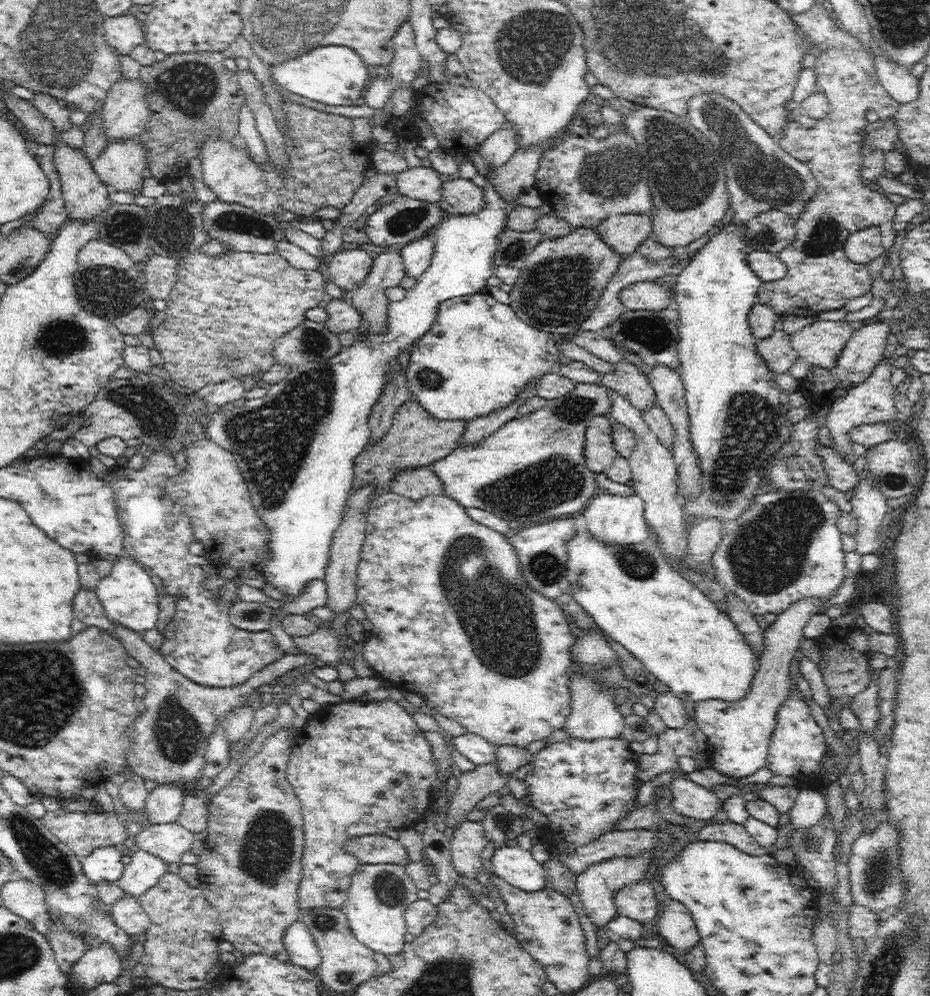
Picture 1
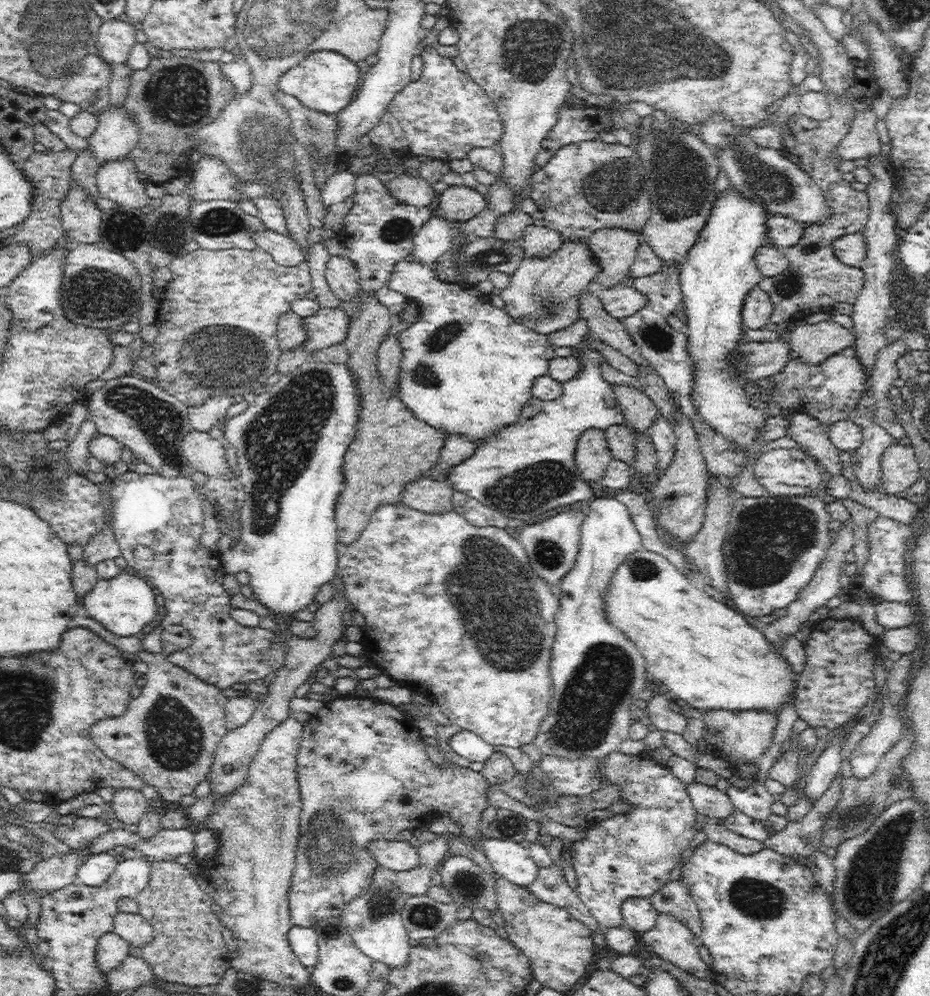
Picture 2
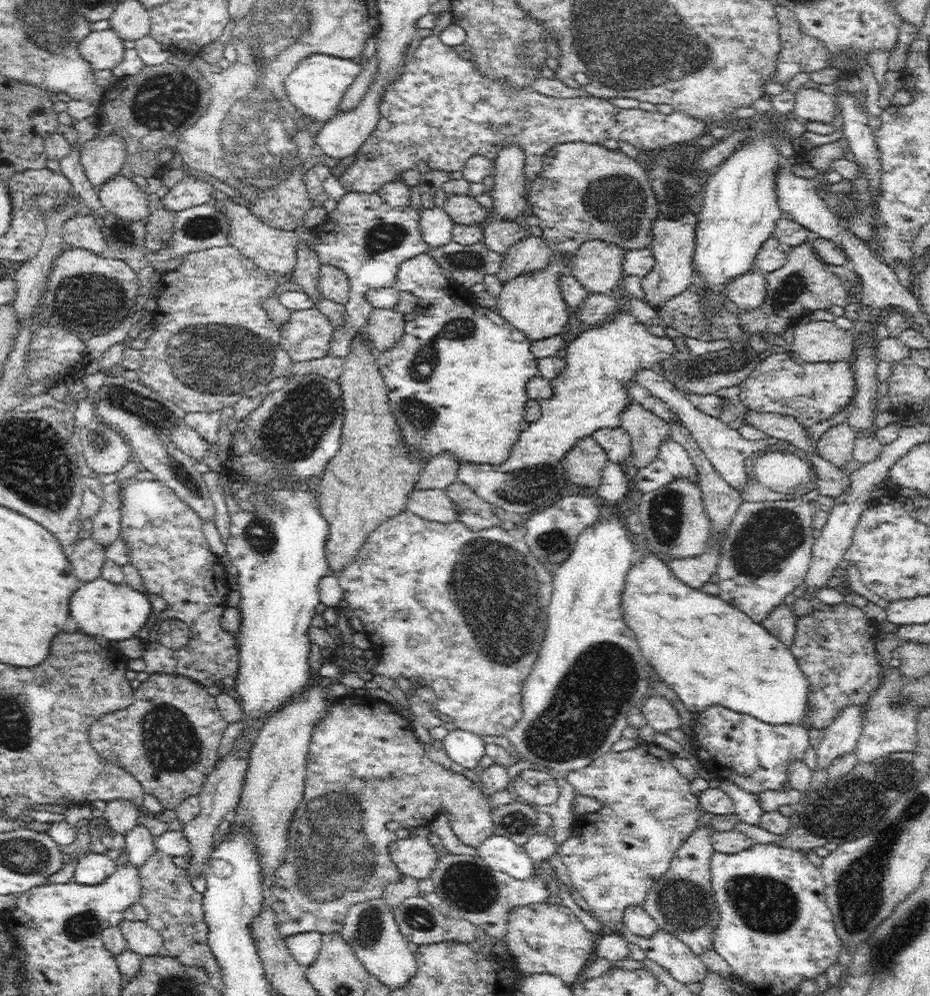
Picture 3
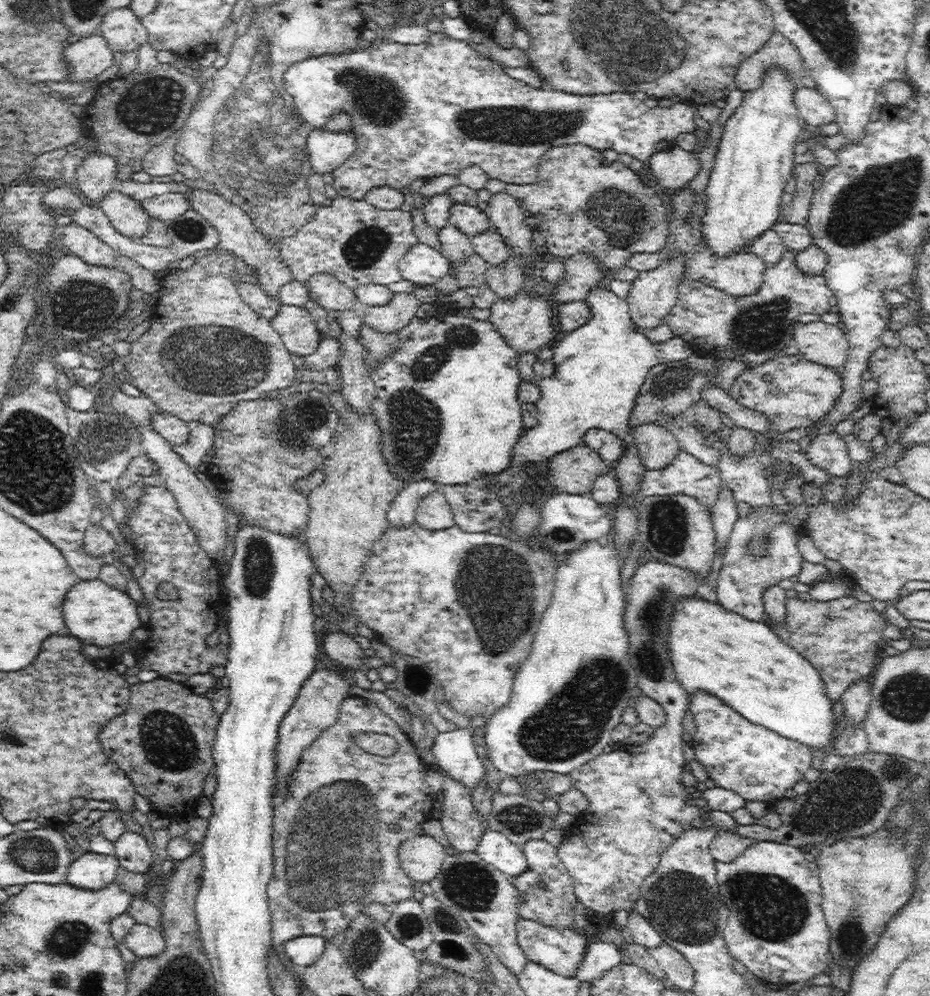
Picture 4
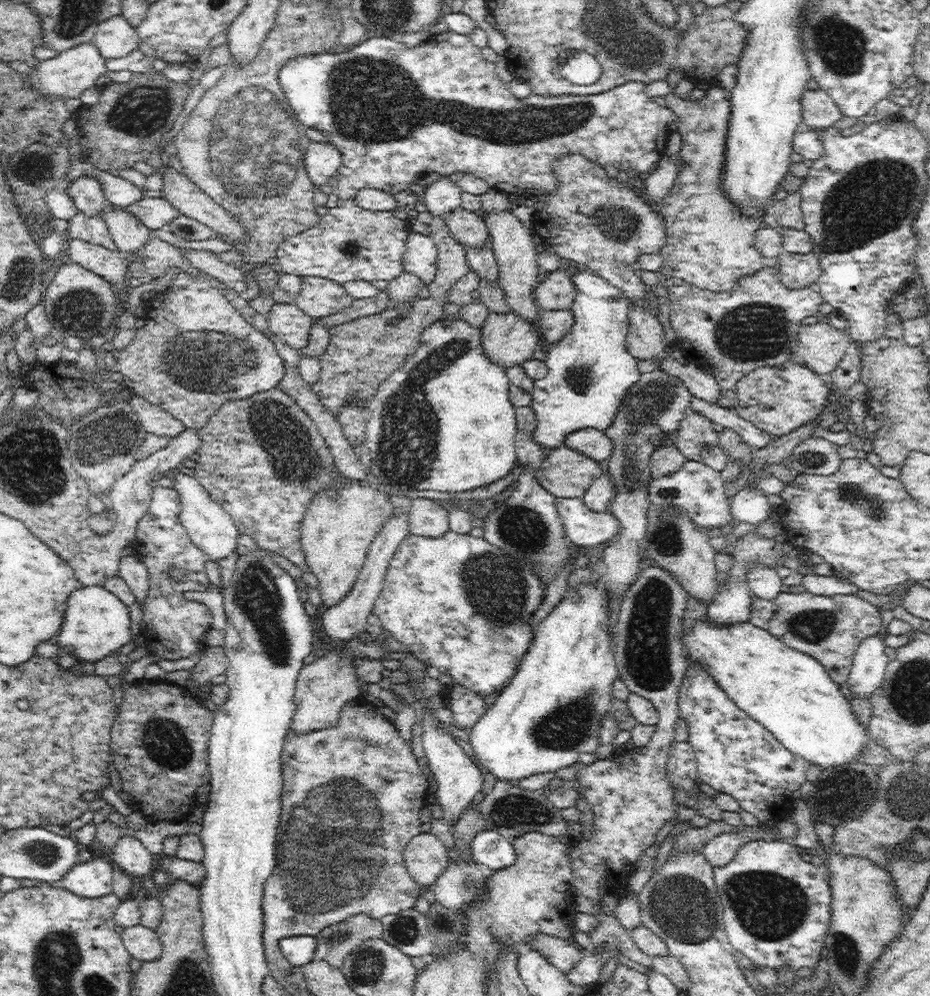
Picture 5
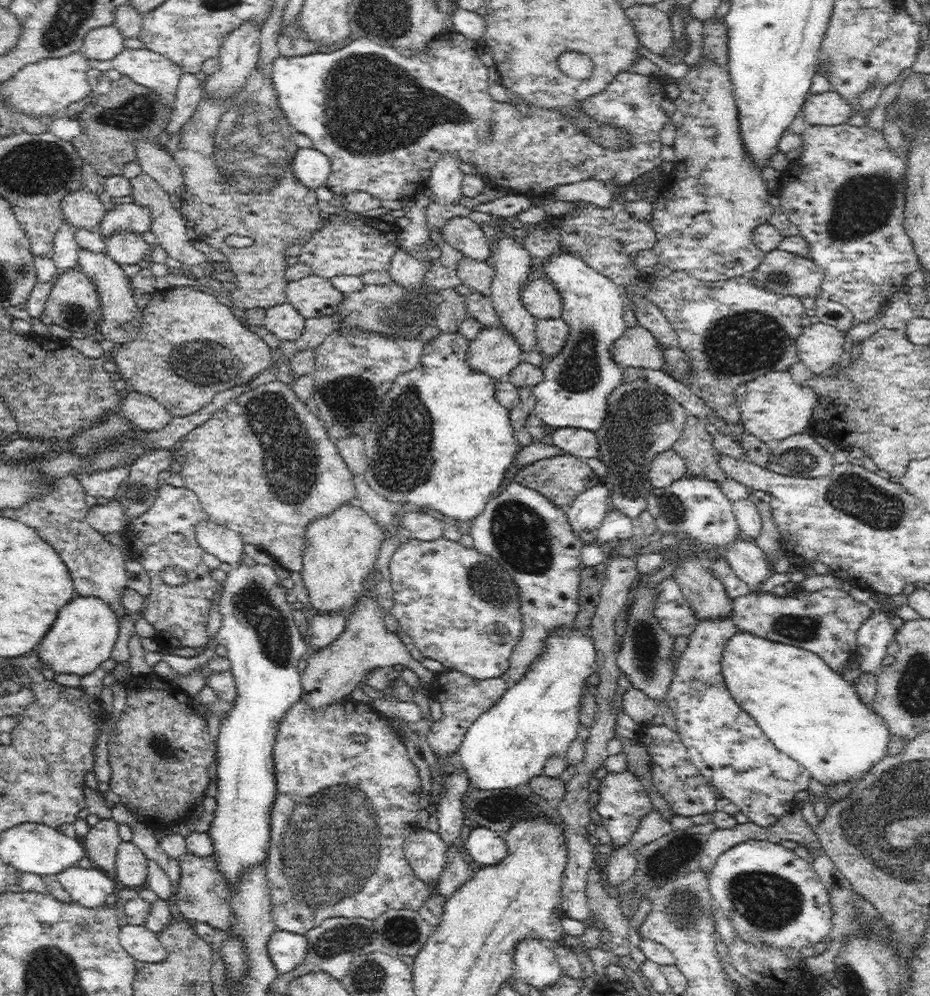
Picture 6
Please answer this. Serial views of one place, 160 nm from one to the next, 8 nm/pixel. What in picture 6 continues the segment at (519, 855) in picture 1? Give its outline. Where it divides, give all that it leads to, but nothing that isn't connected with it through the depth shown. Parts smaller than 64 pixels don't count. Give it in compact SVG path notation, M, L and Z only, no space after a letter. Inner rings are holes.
M473 826L466 837L465 848L477 863L486 867L495 865L507 854L507 844L503 836L489 828Z

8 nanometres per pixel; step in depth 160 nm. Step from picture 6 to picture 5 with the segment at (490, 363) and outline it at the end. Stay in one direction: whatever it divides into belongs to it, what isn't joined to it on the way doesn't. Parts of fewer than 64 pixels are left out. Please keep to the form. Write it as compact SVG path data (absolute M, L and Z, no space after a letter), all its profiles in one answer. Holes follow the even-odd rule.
M509 309L503 313L490 311L480 328L484 353L505 369L532 359L541 334L534 324Z

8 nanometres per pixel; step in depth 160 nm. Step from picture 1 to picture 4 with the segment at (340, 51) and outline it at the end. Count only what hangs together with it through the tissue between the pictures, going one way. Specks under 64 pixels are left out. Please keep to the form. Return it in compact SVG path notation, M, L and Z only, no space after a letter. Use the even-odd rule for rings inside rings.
M434 32L430 36L428 42L422 44L399 44L399 43L383 43L364 45L360 49L356 49L350 53L324 53L320 56L310 57L306 60L296 62L286 70L283 76L284 88L290 93L294 99L295 109L299 115L298 120L312 124L316 129L322 128L332 115L337 111L343 111L348 108L350 112L350 104L356 100L357 107L362 113L370 118L370 132L354 132L358 148L353 152L349 159L332 171L334 177L334 188L339 196L347 196L352 200L362 200L368 194L371 188L388 185L392 188L400 190L408 187L417 178L432 178L433 176L442 176L442 174L449 174L452 176L459 176L460 172L467 166L477 164L488 175L488 178L497 178L510 184L534 184L538 178L538 169L542 156L550 148L571 145L571 144L586 144L599 151L612 148L618 154L630 154L634 158L641 160L645 164L647 160L655 152L670 150L675 145L675 140L680 134L686 132L694 133L697 126L694 124L695 116L697 116L696 105L693 103L678 103L670 107L666 112L658 109L648 108L644 102L634 99L632 92L610 92L610 94L594 94L594 95L579 95L570 94L569 92L558 90L535 89L531 85L523 81L511 78L502 69L499 61L487 59L480 56L476 50L470 47L470 42L454 40L444 32Z

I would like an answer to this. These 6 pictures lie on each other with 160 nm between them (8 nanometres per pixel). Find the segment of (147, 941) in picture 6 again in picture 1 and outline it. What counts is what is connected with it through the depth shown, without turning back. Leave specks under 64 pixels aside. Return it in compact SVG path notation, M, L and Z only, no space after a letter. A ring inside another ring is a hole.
M128 893L119 898L110 908L112 921L129 936L148 932L151 920L140 905L139 899Z

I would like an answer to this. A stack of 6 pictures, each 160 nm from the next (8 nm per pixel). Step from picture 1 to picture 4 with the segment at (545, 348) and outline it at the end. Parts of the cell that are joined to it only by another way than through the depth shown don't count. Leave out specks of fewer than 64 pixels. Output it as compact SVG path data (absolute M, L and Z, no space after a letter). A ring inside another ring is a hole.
M420 241L412 247L398 263L403 279L414 285L433 285L442 276L451 273L450 263L440 251ZM446 302L449 311L438 320L430 317L430 320L419 319L414 317L410 324L407 324L402 330L397 332L399 345L397 349L381 363L375 366L371 372L371 377L375 382L375 397L371 404L372 417L376 419L378 426L382 428L382 440L380 446L383 456L387 461L387 466L391 474L398 479L403 480L405 484L420 482L420 480L432 480L439 487L452 486L452 484L466 484L472 480L486 479L487 476L494 476L506 471L512 465L512 456L514 456L515 444L520 440L522 435L522 407L518 401L518 386L522 382L522 377L518 373L518 358L521 355L518 351L512 349L502 333L487 320L478 320L472 317L466 317L455 312L458 307L453 302Z

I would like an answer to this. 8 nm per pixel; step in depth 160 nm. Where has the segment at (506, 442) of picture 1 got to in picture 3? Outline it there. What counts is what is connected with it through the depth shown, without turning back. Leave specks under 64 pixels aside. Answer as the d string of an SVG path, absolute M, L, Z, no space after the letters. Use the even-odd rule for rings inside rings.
M623 307L612 320L596 324L579 334L574 340L566 344L566 368L562 374L550 380L553 394L550 398L539 401L541 416L538 420L524 424L518 440L510 452L506 462L502 465L494 464L461 464L457 478L474 490L478 497L490 504L496 504L504 511L518 514L535 514L543 512L550 506L560 492L569 484L565 469L560 462L567 456L574 445L585 436L590 436L601 428L618 428L621 426L621 414L626 405L632 401L627 393L625 384L635 381L638 369L656 369L661 360L673 357L677 351L672 338L652 335L647 326L639 322L630 311Z

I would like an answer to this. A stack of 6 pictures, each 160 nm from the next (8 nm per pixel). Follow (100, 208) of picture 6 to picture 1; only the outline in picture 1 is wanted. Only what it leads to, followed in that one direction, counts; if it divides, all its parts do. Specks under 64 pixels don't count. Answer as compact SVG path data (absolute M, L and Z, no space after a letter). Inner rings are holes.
M122 78L110 87L100 112L108 140L131 139L146 128L151 115L142 79Z

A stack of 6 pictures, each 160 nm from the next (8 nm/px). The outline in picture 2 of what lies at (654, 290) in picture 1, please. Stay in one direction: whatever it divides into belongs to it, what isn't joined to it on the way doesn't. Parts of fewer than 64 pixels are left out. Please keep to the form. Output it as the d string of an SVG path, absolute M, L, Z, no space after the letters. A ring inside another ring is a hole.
M624 283L605 289L599 297L606 312L617 319L625 319L646 306L646 295Z

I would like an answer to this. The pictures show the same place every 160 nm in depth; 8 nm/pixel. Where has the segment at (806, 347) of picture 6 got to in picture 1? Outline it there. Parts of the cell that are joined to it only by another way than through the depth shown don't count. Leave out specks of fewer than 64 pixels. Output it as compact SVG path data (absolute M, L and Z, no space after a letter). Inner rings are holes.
M815 320L791 334L791 345L809 363L834 368L853 330L846 321Z

